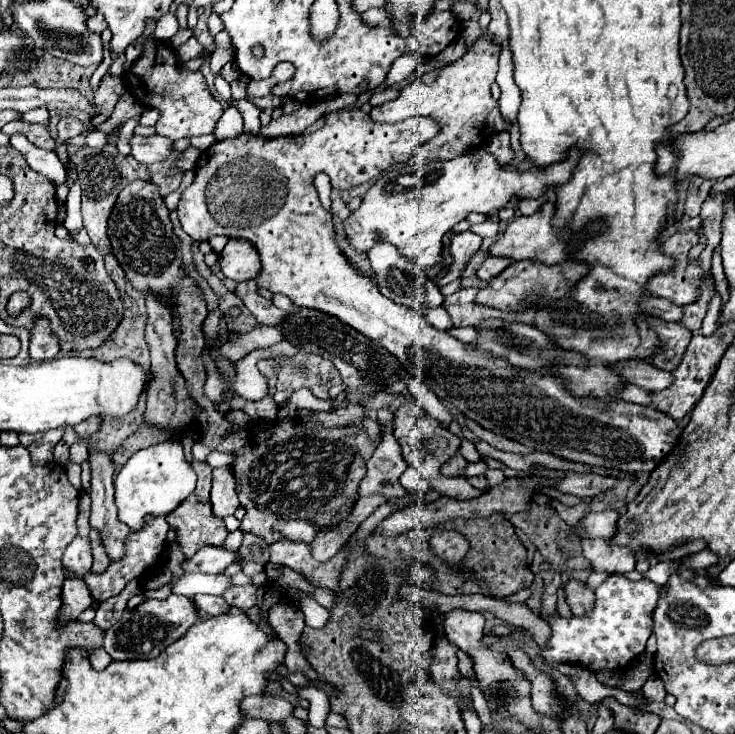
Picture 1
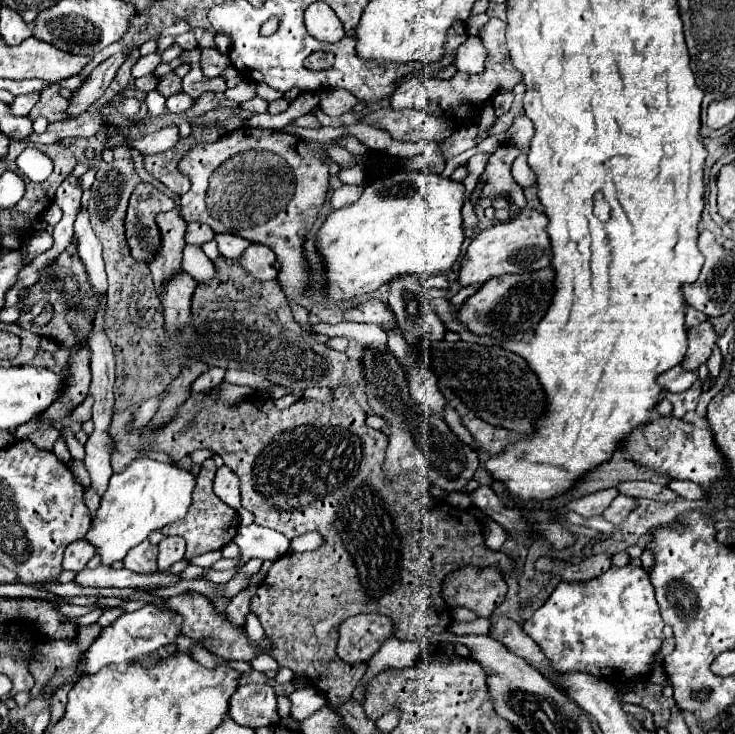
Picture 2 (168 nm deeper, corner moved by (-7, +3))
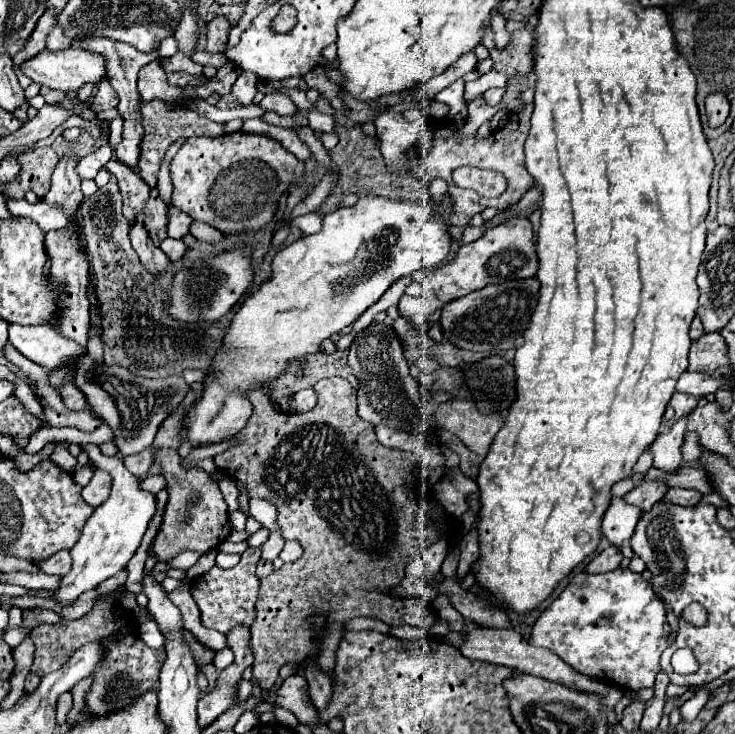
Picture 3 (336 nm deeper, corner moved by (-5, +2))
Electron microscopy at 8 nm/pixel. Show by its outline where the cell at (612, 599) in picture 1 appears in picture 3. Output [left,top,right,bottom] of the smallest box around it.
[529,567,667,691]

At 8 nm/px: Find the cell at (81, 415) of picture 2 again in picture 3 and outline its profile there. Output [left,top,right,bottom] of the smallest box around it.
[61,383,87,411]

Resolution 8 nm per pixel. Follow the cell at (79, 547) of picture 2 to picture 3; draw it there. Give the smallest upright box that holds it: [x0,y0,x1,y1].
[37,549,71,575]

